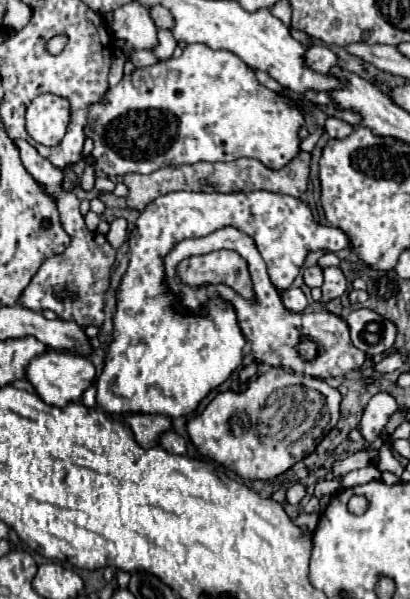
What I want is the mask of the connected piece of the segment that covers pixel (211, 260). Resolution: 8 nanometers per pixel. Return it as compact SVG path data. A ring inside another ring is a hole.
M218 250L204 256L190 256L178 264L176 274L184 284L194 290L206 284L226 284L248 302L256 302L248 264L234 250Z

